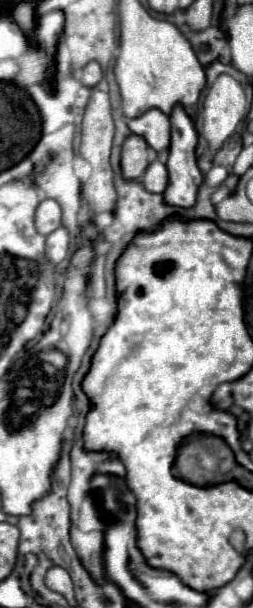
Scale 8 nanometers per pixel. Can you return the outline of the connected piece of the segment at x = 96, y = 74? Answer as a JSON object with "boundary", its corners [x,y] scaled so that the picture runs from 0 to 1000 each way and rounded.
{"boundary":[[[383,100],[344,104],[344,107],[320,113],[320,123],[312,123],[320,137],[344,140],[344,143],[375,143],[375,140],[399,133],[399,127],[407,127],[407,120],[399,120],[399,110],[391,110]]]}

